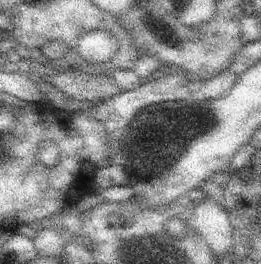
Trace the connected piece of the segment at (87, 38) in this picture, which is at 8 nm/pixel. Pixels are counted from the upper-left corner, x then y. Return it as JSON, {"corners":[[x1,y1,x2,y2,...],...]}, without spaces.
{"corners":[[91,30,84,32,83,38,77,42,79,56,91,64,109,62,117,52,117,38,107,30]]}

